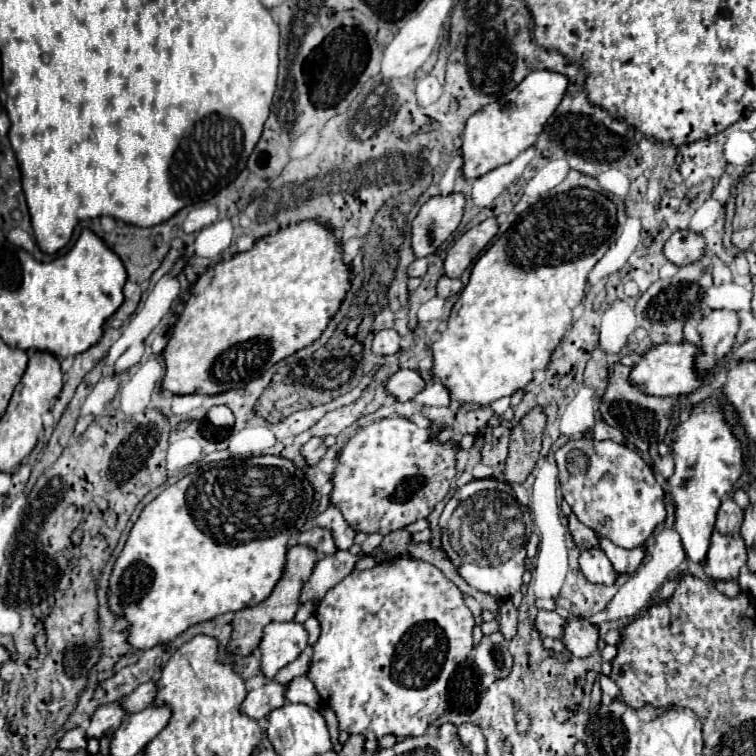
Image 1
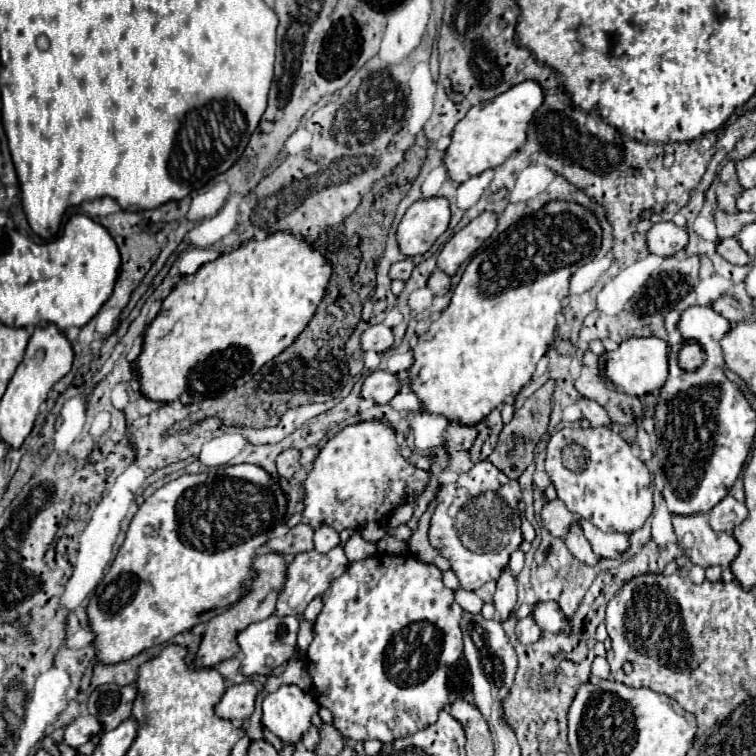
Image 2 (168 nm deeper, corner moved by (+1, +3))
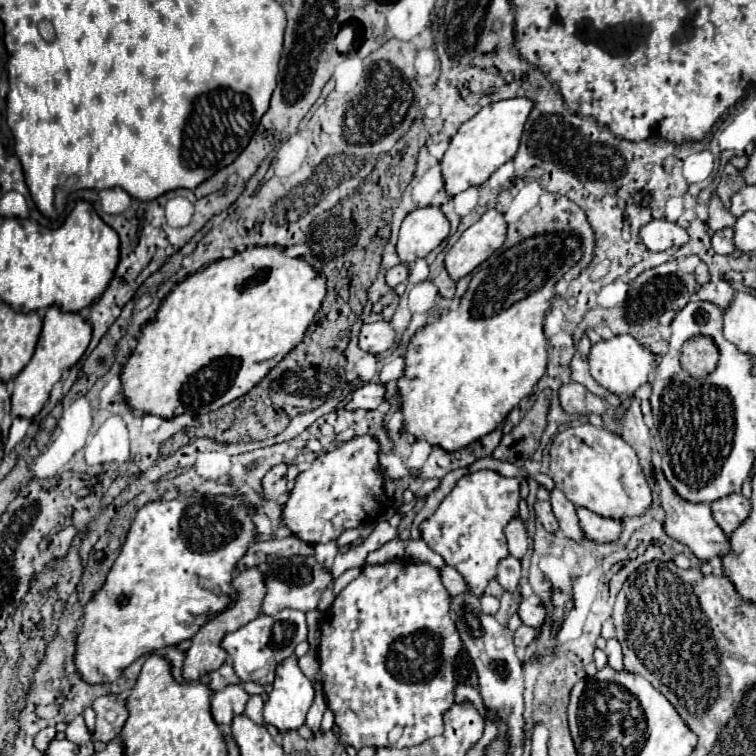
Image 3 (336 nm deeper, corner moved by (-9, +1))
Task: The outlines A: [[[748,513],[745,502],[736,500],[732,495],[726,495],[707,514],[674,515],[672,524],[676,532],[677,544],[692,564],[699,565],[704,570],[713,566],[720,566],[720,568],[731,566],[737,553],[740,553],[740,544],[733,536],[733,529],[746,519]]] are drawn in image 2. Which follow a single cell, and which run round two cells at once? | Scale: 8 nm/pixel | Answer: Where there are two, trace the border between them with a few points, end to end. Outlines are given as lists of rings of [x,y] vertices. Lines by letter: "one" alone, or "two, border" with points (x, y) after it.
A: two, border (707, 514), (708, 523), (715, 530), (732, 534)

